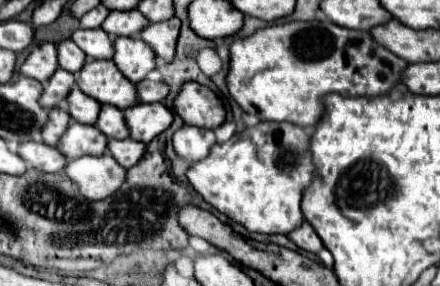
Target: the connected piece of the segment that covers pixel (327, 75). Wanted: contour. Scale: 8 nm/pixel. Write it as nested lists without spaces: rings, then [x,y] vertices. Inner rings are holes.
[[[322,18],[314,22],[290,20],[282,24],[272,24],[268,28],[256,30],[246,38],[236,38],[230,44],[230,68],[226,74],[226,86],[230,96],[240,104],[240,108],[248,114],[258,116],[260,120],[276,120],[276,122],[292,122],[302,128],[314,126],[324,108],[322,96],[330,92],[338,92],[342,96],[380,96],[386,94],[400,78],[400,70],[404,70],[408,62],[392,54],[390,50],[376,44],[368,32],[348,30],[336,26],[334,22]]]

